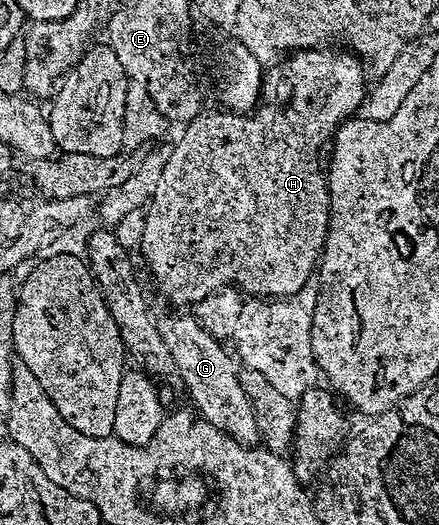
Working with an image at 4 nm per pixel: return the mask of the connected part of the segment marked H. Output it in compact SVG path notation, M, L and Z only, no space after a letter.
M314 48L314 49L311 49L311 50L299 50L299 51L296 51L296 52L293 52L293 53L290 53L290 54L289 54L289 55L288 55L288 57L286 57L286 58L289 58L289 59L287 59L287 60L286 60L286 62L281 62L281 61L278 61L278 62L277 62L277 63L276 63L276 64L273 64L273 65L277 65L277 64L278 64L278 66L273 66L273 67L271 67L271 68L270 68L270 70L269 70L269 67L268 67L268 69L266 69L266 70L265 70L265 71L264 71L264 74L263 74L263 81L262 81L262 84L261 84L261 97L260 97L260 99L259 99L259 105L258 105L258 106L257 106L257 107L256 107L256 109L254 109L254 110L253 110L253 111L252 111L252 112L220 112L220 113L221 113L221 114L208 114L208 112L202 112L202 113L200 113L200 114L198 114L198 115L197 115L197 117L196 117L196 118L192 118L192 119L191 119L191 121L189 121L189 123L187 123L187 125L186 125L186 126L185 126L185 127L184 127L184 129L182 129L182 130L185 130L185 131L183 131L183 132L182 132L182 134L181 134L181 139L179 139L179 140L178 140L178 142L175 142L175 145L174 145L174 146L173 146L173 152L172 152L172 154L171 154L171 158L170 158L170 160L169 160L169 162L167 162L167 164L166 164L166 166L165 166L165 167L164 167L164 171L163 171L163 177L162 177L162 178L161 178L161 179L160 179L160 183L159 183L159 188L158 188L158 191L157 191L157 192L155 192L155 194L154 194L154 198L153 198L153 200L152 200L152 203L151 203L151 205L150 205L150 206L149 206L149 207L148 207L148 210L147 210L147 213L148 213L148 212L149 212L149 215L147 215L147 216L146 216L146 218L145 218L145 227L143 227L143 228L142 228L142 230L141 230L141 254L142 254L142 256L143 256L143 257L145 257L145 262L146 262L146 264L147 264L147 265L149 265L149 270L150 270L150 272L151 272L151 273L153 273L153 282L154 282L154 284L155 284L155 285L157 285L157 290L158 290L158 292L159 292L159 293L161 293L161 294L162 294L162 296L163 296L163 297L165 297L165 298L170 298L170 300L171 300L171 301L173 301L173 302L174 302L174 304L175 304L175 305L177 305L177 306L174 306L174 307L177 307L177 308L189 308L189 307L192 307L192 306L193 306L193 305L194 305L194 303L196 303L196 302L199 302L199 301L201 301L201 300L203 300L203 298L204 298L204 297L207 297L207 296L209 296L209 295L210 295L210 294L211 294L211 293L212 293L212 292L213 292L213 291L214 291L214 290L219 290L219 289L223 289L223 288L225 288L225 287L236 287L236 288L237 288L237 290L239 290L239 291L240 291L240 292L241 292L241 294L242 294L242 295L245 295L245 296L256 296L256 297L257 297L257 298L258 298L258 299L261 299L261 300L272 300L272 299L274 299L274 298L286 298L286 297L287 297L287 296L291 296L291 295L292 295L292 294L294 294L294 293L295 293L295 292L299 292L299 288L303 288L303 287L304 287L304 286L308 286L308 285L310 285L310 282L311 282L311 279L312 279L312 278L309 278L309 277L311 277L311 276L312 276L312 274L315 274L315 271L316 271L316 270L317 270L317 269L318 269L318 266L319 266L319 263L320 263L320 260L321 260L321 254L322 254L322 252L323 252L323 251L324 251L324 250L325 250L325 237L326 237L326 236L327 236L327 232L328 232L328 231L329 231L329 180L328 180L328 177L327 177L327 170L326 170L326 167L325 167L325 166L324 166L324 165L323 165L323 158L322 158L322 162L321 162L321 149L323 149L323 148L324 148L324 146L325 146L325 149L326 149L326 147L328 147L328 146L329 146L329 145L330 145L330 143L332 143L332 141L333 141L333 136L334 136L334 134L336 134L336 132L337 132L337 130L338 130L338 129L339 129L339 128L340 128L340 127L341 127L341 124L342 124L342 122L344 122L344 121L346 121L346 120L348 120L348 119L350 119L350 118L352 118L352 117L354 117L354 115L356 115L356 114L357 114L357 113L358 113L358 111L360 111L360 110L361 110L361 109L362 109L362 106L363 106L363 103L364 103L364 101L365 101L365 99L366 99L366 97L367 97L367 81L366 81L366 82L365 82L365 74L366 74L366 75L367 75L367 70L366 70L366 67L365 67L365 66L364 66L364 65L363 65L363 62L362 62L362 59L361 59L361 58L360 58L360 57L357 57L357 56L354 56L354 55L353 55L353 54L352 54L352 53L349 53L349 52L344 52L344 53L345 53L345 54L336 54L336 52L335 52L335 51L333 51L333 50L325 50L325 49L329 49L329 48Z

